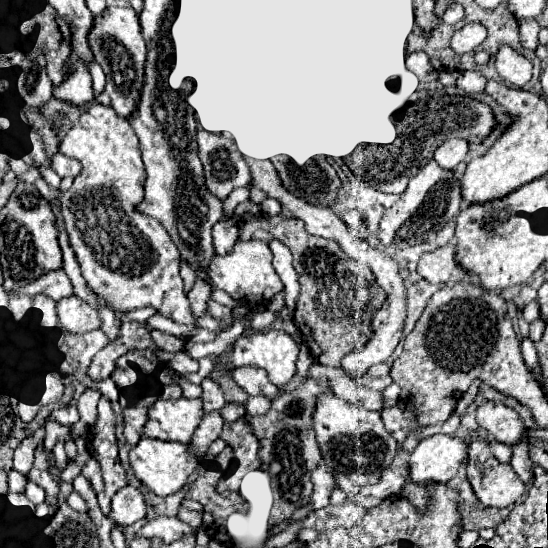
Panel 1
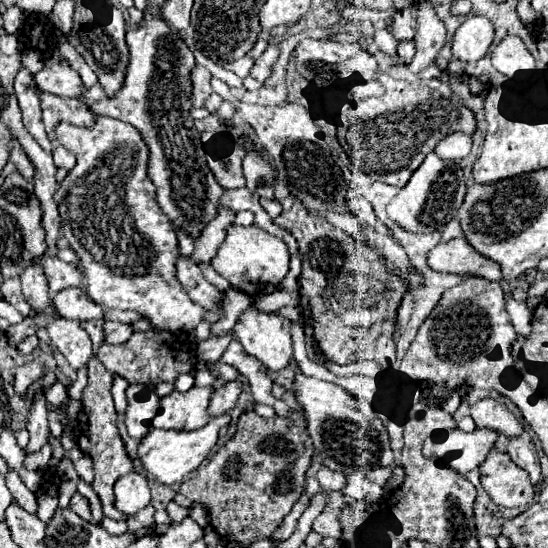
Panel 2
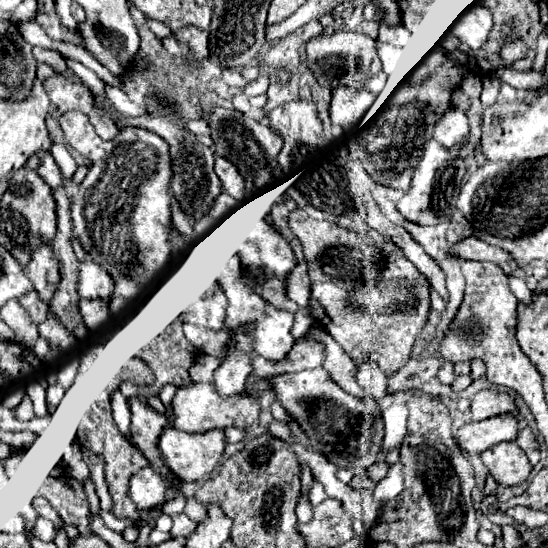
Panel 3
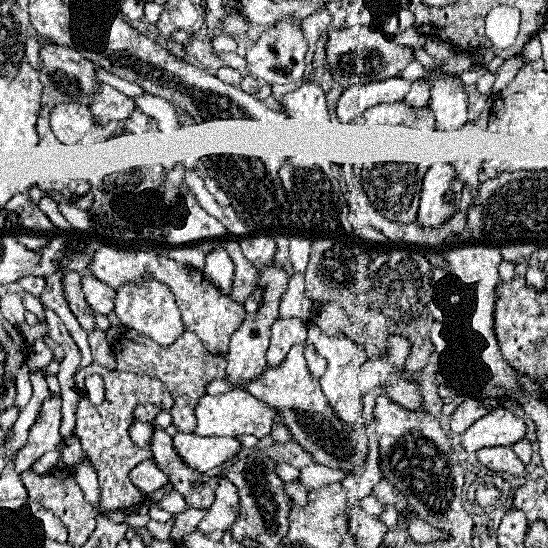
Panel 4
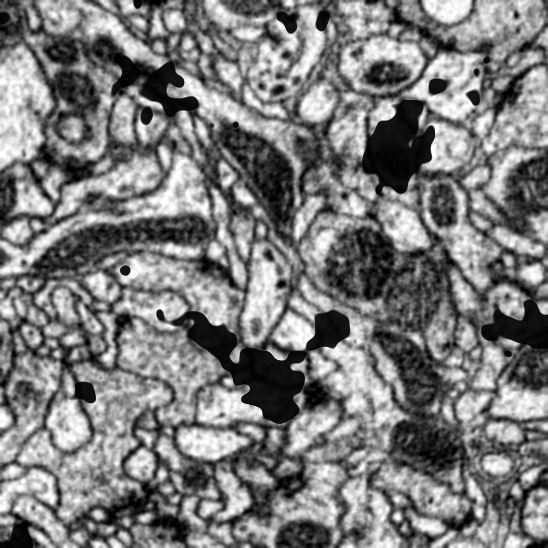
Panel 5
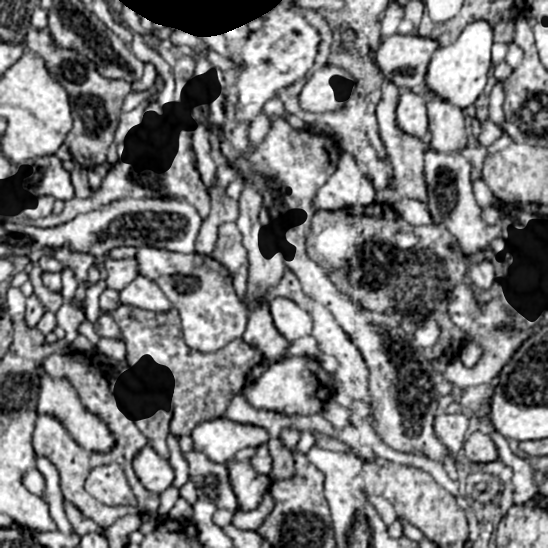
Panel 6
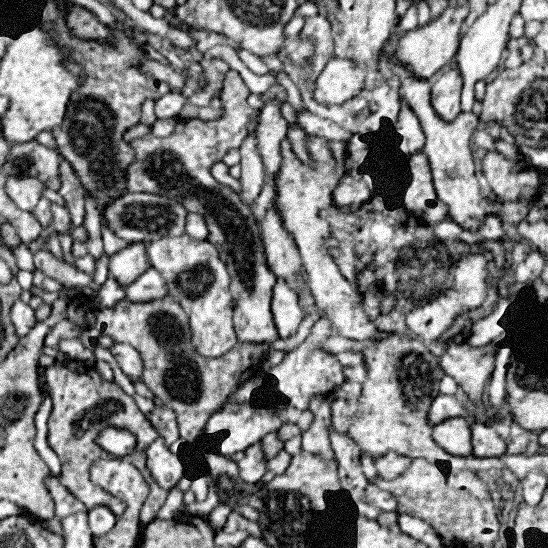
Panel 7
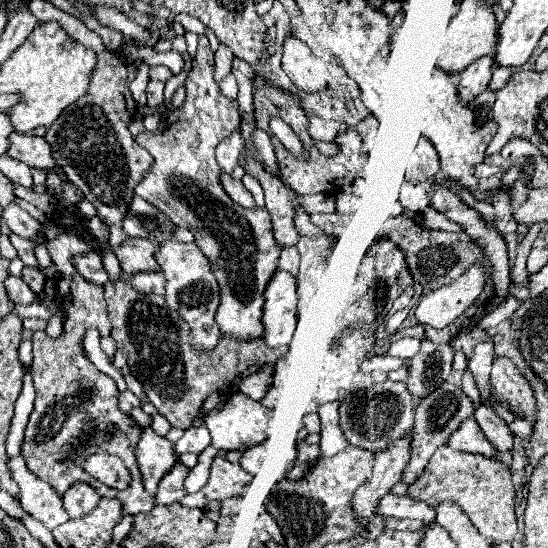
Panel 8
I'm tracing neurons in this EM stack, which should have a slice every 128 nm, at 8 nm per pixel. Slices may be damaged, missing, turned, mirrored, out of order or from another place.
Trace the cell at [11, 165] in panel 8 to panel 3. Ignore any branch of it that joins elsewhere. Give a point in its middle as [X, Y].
[44, 269]

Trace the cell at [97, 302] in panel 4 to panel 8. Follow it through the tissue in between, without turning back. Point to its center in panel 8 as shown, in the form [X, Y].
[138, 254]

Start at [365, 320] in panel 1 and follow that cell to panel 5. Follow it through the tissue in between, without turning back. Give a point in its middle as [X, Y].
[351, 259]

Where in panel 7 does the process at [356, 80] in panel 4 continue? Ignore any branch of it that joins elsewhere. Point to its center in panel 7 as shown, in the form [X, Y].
[428, 49]

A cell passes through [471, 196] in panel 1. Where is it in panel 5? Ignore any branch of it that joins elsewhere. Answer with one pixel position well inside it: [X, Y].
[535, 113]

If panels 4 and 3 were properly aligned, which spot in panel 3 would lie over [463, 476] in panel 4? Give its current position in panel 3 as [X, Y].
[471, 468]

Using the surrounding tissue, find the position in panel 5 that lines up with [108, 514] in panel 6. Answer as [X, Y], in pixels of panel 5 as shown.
[101, 506]

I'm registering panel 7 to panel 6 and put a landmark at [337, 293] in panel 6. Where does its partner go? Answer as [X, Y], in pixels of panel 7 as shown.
[335, 292]

